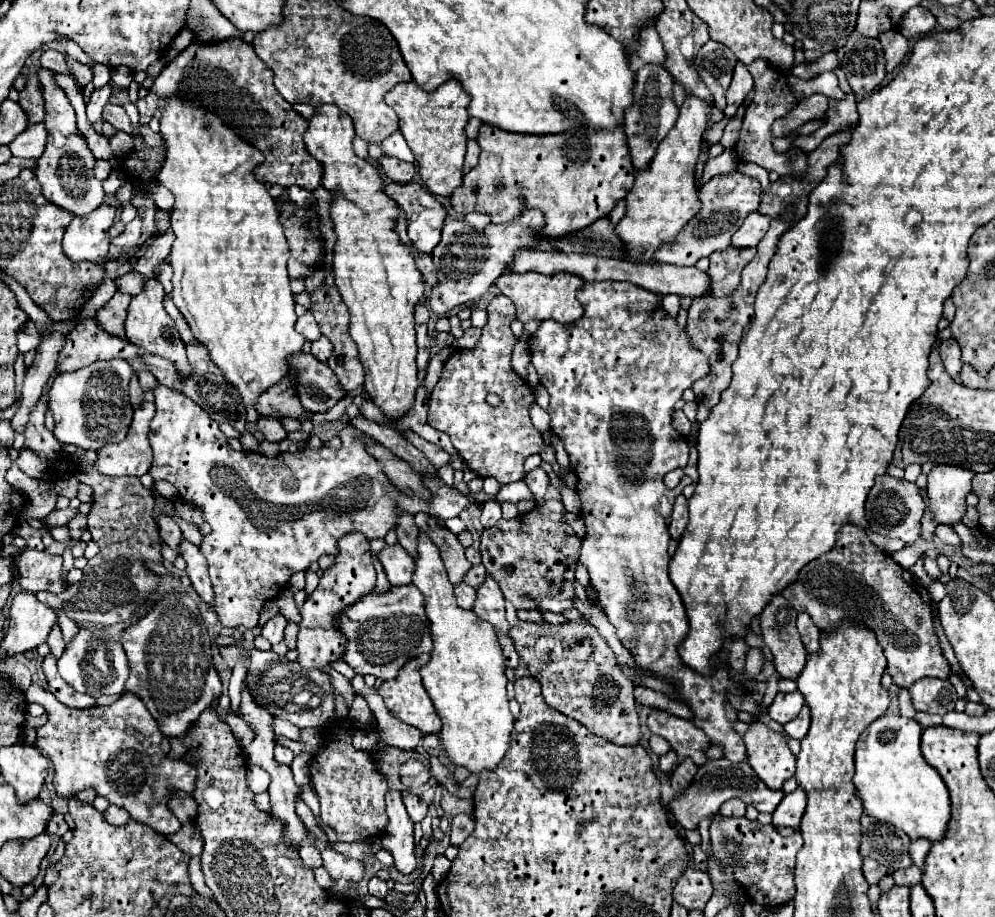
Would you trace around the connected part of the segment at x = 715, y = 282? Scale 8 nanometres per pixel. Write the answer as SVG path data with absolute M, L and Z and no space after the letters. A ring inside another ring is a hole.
M729 246L727 250L713 252L709 256L711 266L707 270L709 276L709 294L711 298L725 298L729 296L741 282L743 268L753 260L755 248L735 248Z

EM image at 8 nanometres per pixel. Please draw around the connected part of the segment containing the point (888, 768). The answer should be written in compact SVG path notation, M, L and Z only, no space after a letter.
M891 714L877 718L857 740L857 750L855 750L857 772L855 772L853 784L859 792L859 798L863 800L865 812L869 816L889 822L893 826L899 826L913 842L925 838L935 844L935 842L939 842L939 838L943 838L943 834L947 834L947 820L951 820L951 796L949 796L949 790L947 790L943 778L939 776L939 772L927 764L927 760L923 758L923 754L919 750L917 734L921 734L921 732L923 732L923 728L911 718L891 716Z

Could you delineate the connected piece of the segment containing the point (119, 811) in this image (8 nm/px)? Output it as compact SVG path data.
M109 806L105 810L105 818L107 822L115 822L115 826L121 826L129 820L129 814L123 810L123 808L117 808L117 806Z

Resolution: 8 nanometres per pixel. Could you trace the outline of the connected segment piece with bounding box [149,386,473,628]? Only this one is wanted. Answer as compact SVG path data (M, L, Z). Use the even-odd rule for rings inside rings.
M157 386L155 388L155 404L157 404L157 412L151 420L151 448L153 448L153 466L149 470L149 474L153 476L153 480L167 480L171 482L173 486L177 486L179 494L183 500L187 500L189 504L195 504L195 506L201 506L203 508L203 518L205 522L211 524L211 534L203 538L201 542L201 552L205 554L207 562L209 562L209 576L211 576L211 582L213 582L213 590L215 590L215 612L219 614L219 620L223 626L229 626L229 628L237 628L237 626L245 626L245 628L253 628L257 626L259 622L259 614L257 610L261 610L261 606L267 602L267 600L273 600L277 596L279 590L283 590L289 582L289 578L297 572L297 570L307 570L307 566L315 560L319 560L323 554L337 554L337 542L339 538L343 538L345 534L349 532L361 532L365 536L385 536L389 530L395 528L395 522L397 518L401 518L401 514L417 514L417 512L427 512L431 516L437 516L441 520L447 520L447 518L453 518L453 516L459 516L465 508L469 508L473 502L463 494L459 492L457 488L453 486L447 486L439 476L429 476L423 478L423 482L427 482L427 490L431 490L431 502L419 502L419 498L407 498L407 494L399 494L399 490L395 490L395 486L391 486L391 480L387 478L387 474L383 474L383 470L379 470L379 462L375 462L375 458L371 458L371 454L367 454L367 448L363 446L363 442L367 442L367 438L353 426L353 424L347 424L341 432L339 432L339 438L341 438L341 448L339 450L329 450L325 446L321 448L303 448L295 454L289 454L289 452L283 452L275 458L269 458L269 456L263 456L263 454L257 454L257 452L235 452L225 434L219 430L219 424L209 418L209 414L199 406L195 404L191 398L179 394L177 390L173 388L167 388L167 386Z

